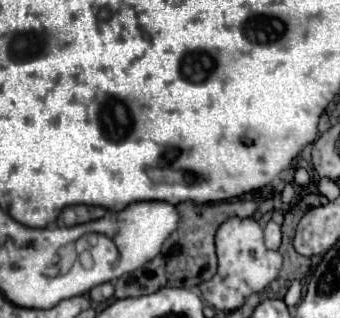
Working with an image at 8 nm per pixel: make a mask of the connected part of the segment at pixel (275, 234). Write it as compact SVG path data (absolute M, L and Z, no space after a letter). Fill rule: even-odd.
M269 222L269 224L265 226L265 244L267 244L267 248L271 248L271 250L277 250L277 248L279 248L279 244L281 244L281 226L279 226L279 224Z

